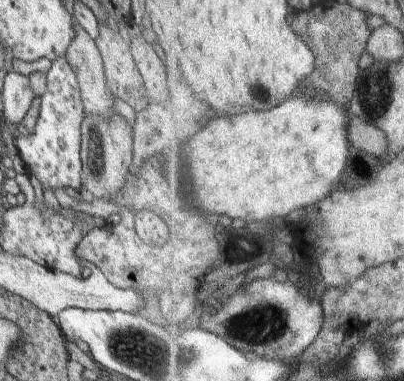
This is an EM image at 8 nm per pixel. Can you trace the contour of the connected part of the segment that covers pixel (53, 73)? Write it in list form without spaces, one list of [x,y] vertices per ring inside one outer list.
[[[65,55],[50,63],[46,73],[46,92],[40,97],[39,117],[32,134],[16,138],[16,148],[26,166],[28,177],[36,177],[42,186],[42,190],[54,192],[56,189],[71,187],[82,191],[81,182],[81,124],[85,114],[81,103],[81,94],[75,72],[65,61]]]

